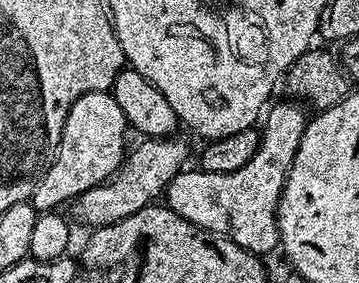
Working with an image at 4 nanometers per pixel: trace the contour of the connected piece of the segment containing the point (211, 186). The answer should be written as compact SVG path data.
M296 100L283 101L267 107L262 118L258 152L254 152L238 172L207 174L199 168L185 168L166 187L166 204L175 214L198 228L234 240L234 244L257 256L265 256L280 246L280 229L276 223L278 204L302 132L308 127L309 115L304 114L305 107Z

